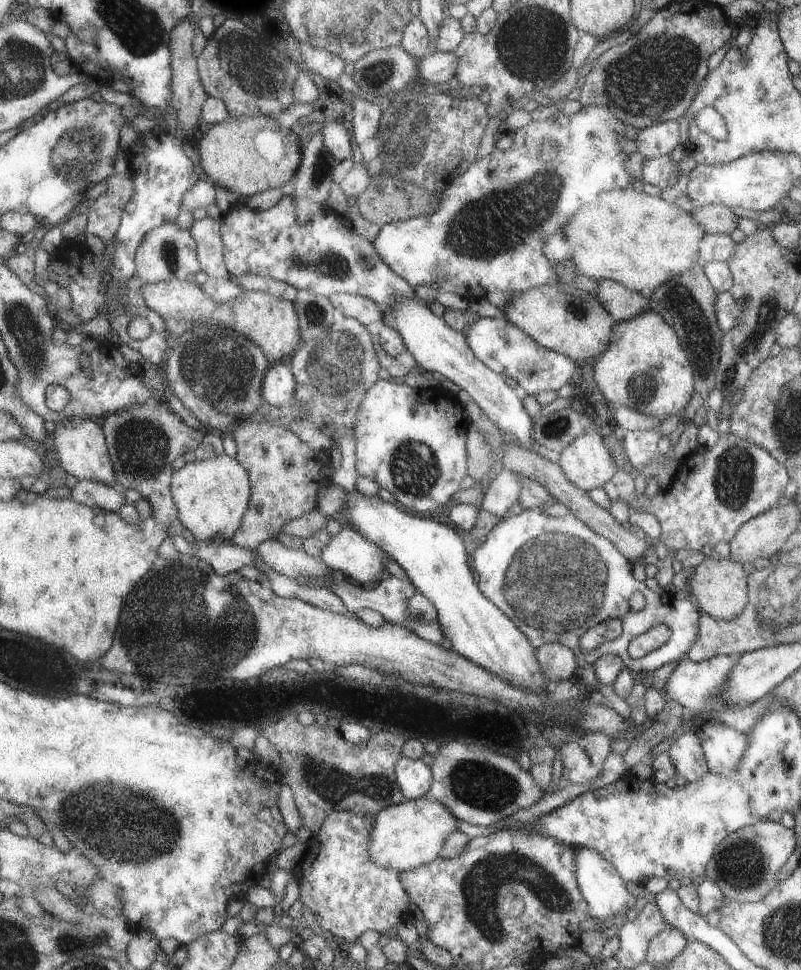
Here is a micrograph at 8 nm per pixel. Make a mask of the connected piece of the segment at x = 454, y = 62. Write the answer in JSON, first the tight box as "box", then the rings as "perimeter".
{"box":[420,51,459,89],"perimeter":[[[455,51],[439,52],[420,60],[421,82],[430,82],[439,89],[452,78],[457,79],[459,72],[459,54]]]}

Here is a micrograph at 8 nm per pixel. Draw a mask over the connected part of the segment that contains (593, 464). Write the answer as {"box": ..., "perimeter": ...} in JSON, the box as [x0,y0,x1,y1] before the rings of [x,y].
{"box":[558,432,618,492],"perimeter":[[[585,432],[563,450],[558,464],[570,482],[591,492],[608,485],[618,474],[613,455],[600,432]]]}

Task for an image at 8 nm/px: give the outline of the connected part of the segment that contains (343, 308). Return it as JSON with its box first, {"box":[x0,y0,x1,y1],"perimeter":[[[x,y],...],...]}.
{"box":[331,294,383,324],"perimeter":[[[333,294],[331,304],[345,316],[353,316],[359,322],[371,324],[383,320],[383,310],[370,298],[356,294]]]}

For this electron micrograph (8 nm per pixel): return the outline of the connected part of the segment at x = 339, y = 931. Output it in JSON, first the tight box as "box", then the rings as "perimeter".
{"box":[297,810,415,945],"perimeter":[[[341,810],[333,812],[325,818],[325,822],[318,832],[315,832],[307,843],[297,867],[297,879],[300,887],[300,900],[305,906],[310,919],[314,919],[315,928],[324,935],[328,935],[335,945],[355,943],[367,930],[374,930],[385,935],[387,930],[395,928],[401,922],[401,914],[409,911],[409,904],[415,906],[403,886],[401,873],[396,869],[387,869],[371,860],[369,844],[371,834],[377,822],[377,815],[361,816],[355,812]]]}

